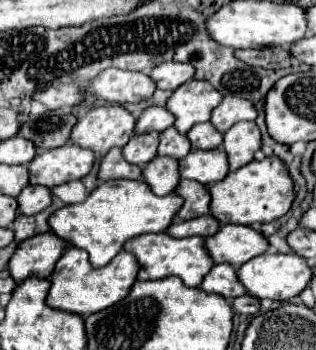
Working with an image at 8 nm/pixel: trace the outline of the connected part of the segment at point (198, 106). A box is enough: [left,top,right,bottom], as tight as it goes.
[165,79,223,133]

